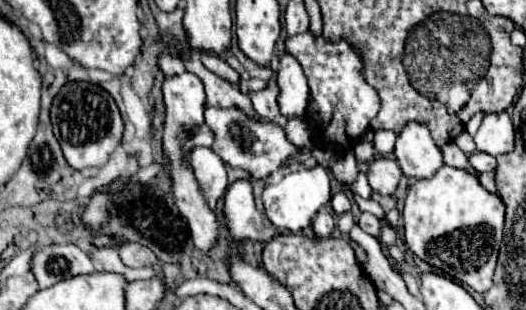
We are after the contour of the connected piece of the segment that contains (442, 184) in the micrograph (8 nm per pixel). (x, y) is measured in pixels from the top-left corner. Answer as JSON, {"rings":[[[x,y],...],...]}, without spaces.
{"rings":[[[440,166],[432,178],[416,180],[408,188],[408,196],[404,202],[404,230],[406,230],[406,246],[422,260],[432,264],[438,272],[444,276],[464,282],[476,292],[486,292],[492,288],[492,274],[498,258],[498,248],[502,242],[502,230],[504,230],[504,202],[502,196],[496,192],[488,192],[480,180],[460,168],[452,166]]]}

